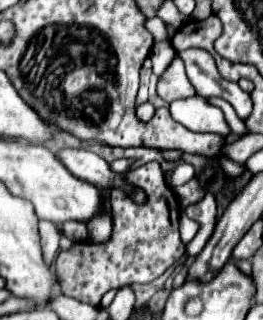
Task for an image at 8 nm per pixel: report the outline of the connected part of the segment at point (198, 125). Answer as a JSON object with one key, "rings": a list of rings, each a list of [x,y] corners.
{"rings":[[[186,97],[186,99],[174,99],[170,103],[172,117],[182,123],[184,127],[192,131],[208,131],[218,135],[228,135],[230,127],[224,121],[224,113],[220,107],[210,105],[204,97]]]}

